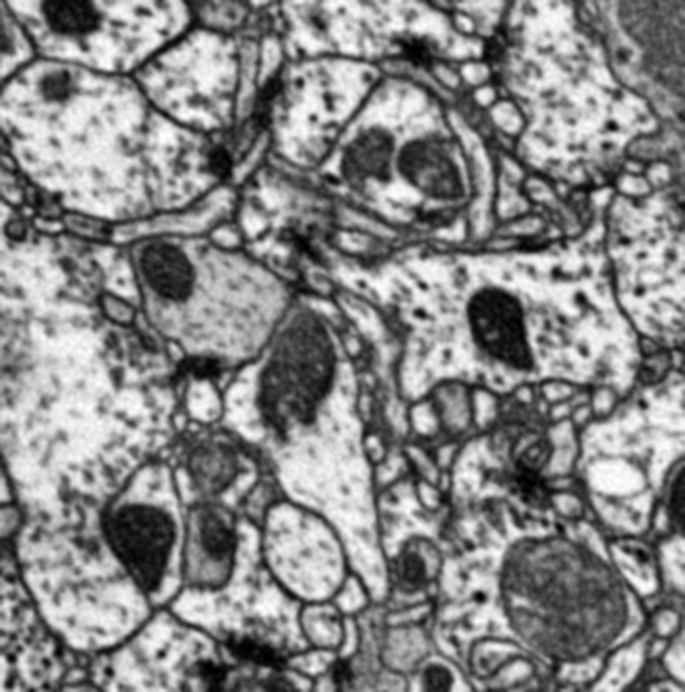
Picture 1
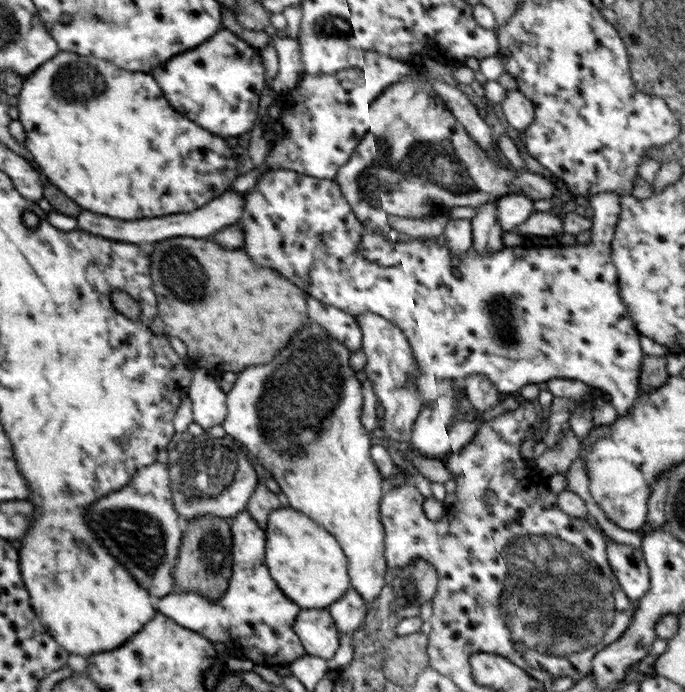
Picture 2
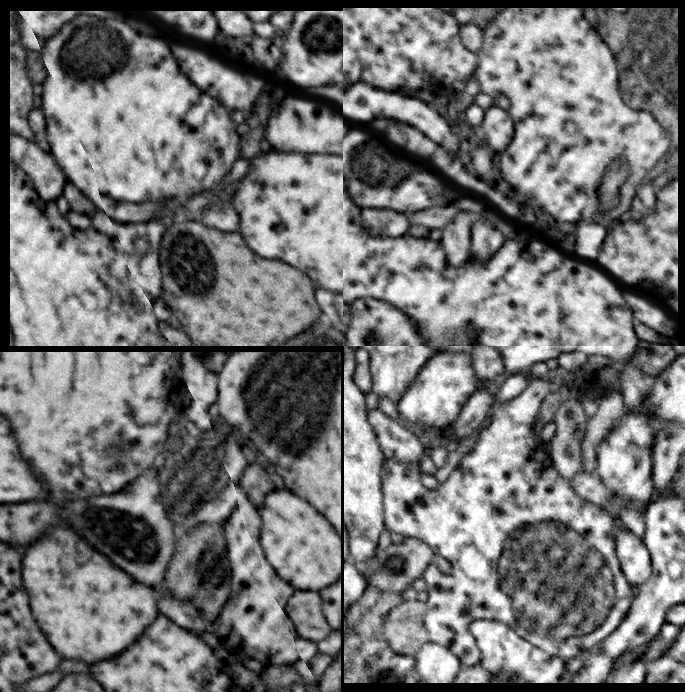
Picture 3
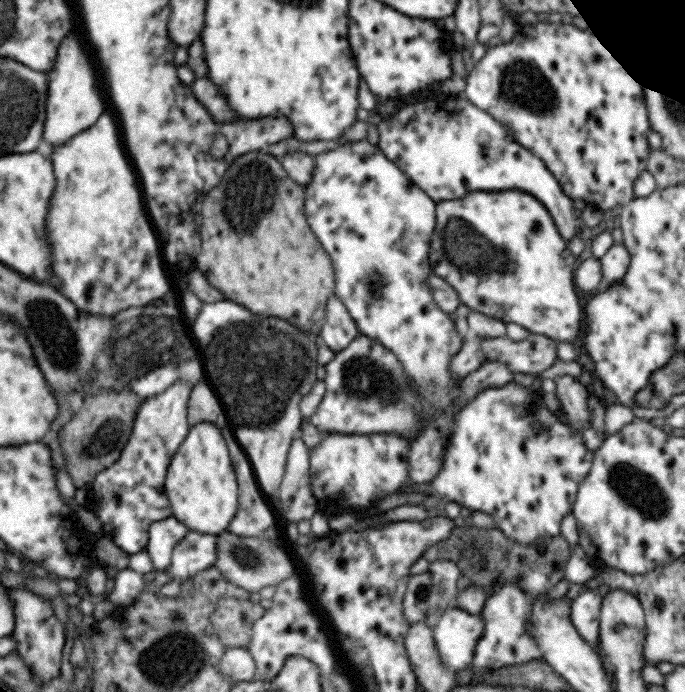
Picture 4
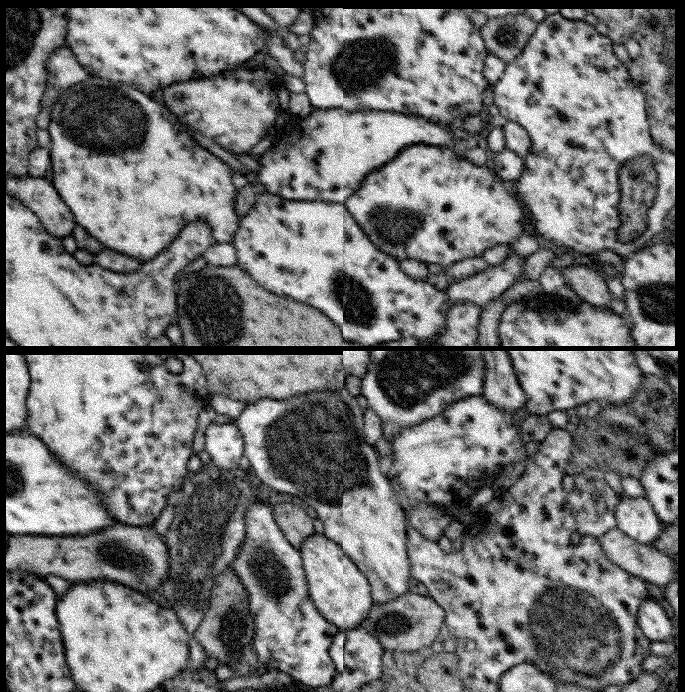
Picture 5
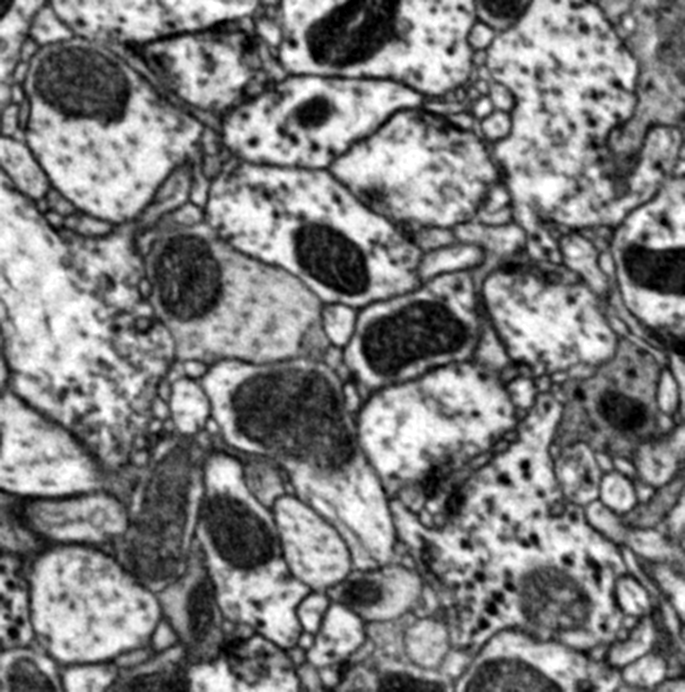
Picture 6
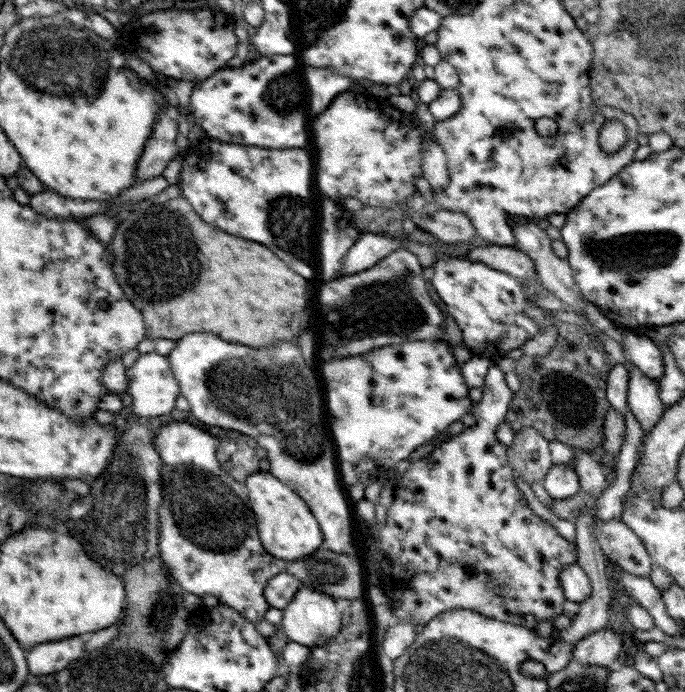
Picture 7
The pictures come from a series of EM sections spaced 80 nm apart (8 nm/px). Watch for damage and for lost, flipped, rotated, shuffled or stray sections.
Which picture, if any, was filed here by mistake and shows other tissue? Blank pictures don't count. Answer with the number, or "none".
none

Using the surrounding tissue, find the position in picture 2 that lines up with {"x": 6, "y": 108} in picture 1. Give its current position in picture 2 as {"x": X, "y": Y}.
{"x": 27, "y": 102}

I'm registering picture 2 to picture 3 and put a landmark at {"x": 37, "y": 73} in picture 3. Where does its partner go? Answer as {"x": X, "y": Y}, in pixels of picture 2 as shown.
{"x": 16, "y": 85}

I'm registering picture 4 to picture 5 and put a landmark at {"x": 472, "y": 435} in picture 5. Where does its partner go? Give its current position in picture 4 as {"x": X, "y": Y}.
{"x": 380, "y": 467}

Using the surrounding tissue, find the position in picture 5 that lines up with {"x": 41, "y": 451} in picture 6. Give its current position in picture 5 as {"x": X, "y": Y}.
{"x": 72, "y": 492}

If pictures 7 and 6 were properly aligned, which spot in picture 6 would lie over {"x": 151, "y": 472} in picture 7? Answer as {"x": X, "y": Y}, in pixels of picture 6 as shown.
{"x": 184, "y": 495}

